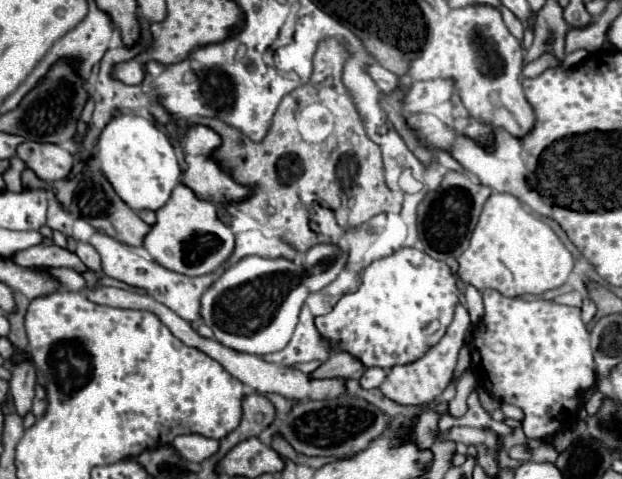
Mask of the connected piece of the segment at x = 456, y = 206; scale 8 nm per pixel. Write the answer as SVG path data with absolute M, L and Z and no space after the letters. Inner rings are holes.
M447 172L443 176L443 182L439 190L427 192L417 208L417 226L419 226L419 238L423 244L423 250L435 258L435 260L451 260L459 258L467 246L469 238L475 230L477 218L481 214L481 208L485 200L491 196L491 188L483 186L479 182L473 182L475 178L467 172Z

